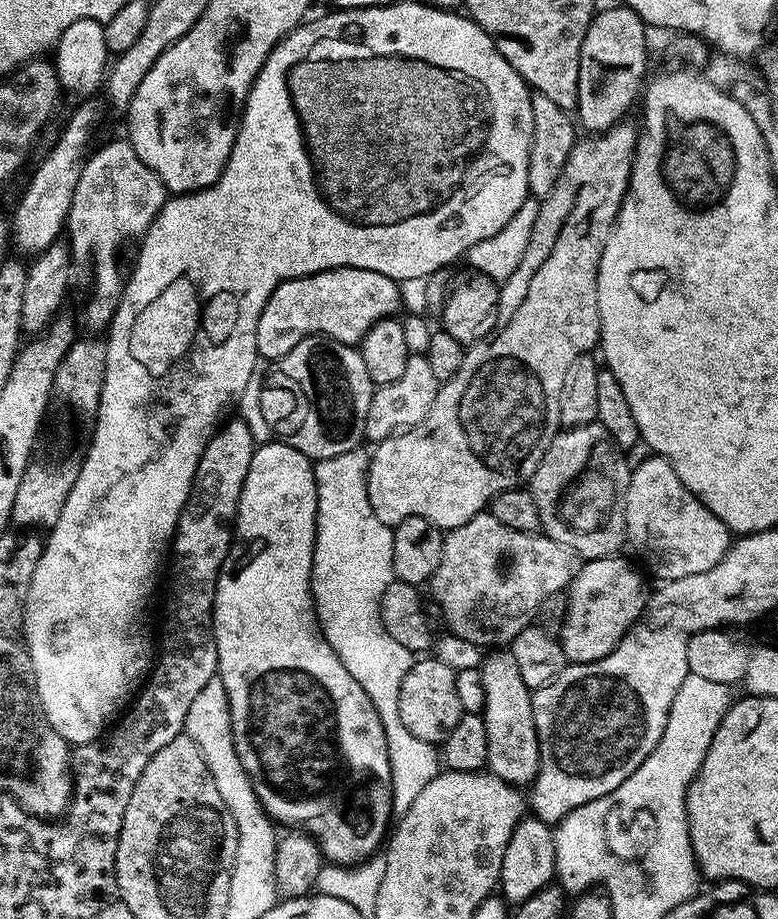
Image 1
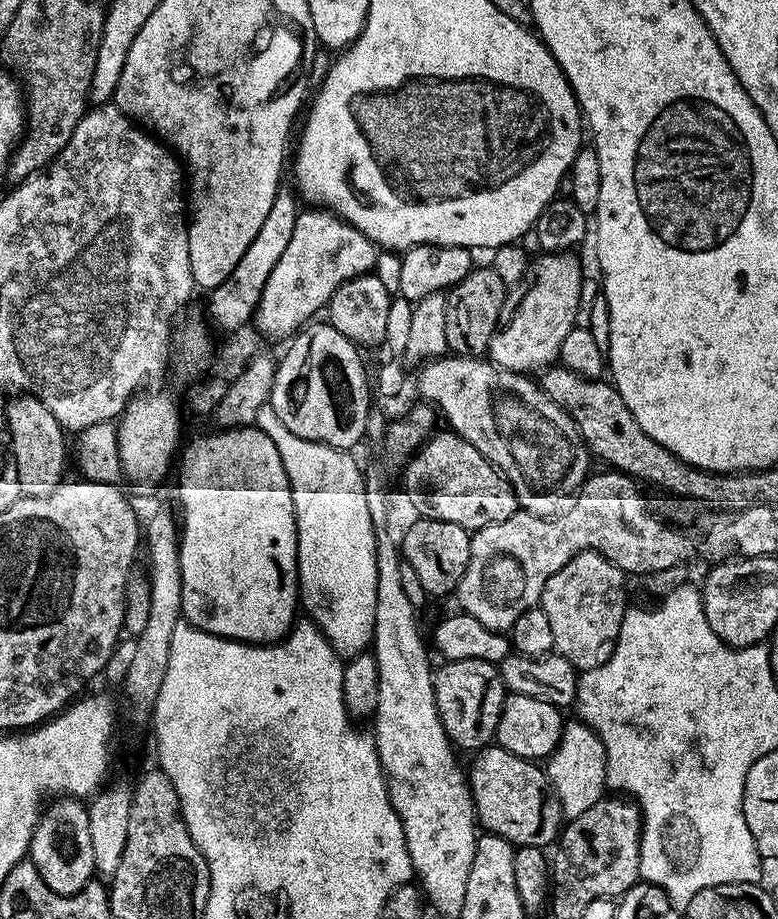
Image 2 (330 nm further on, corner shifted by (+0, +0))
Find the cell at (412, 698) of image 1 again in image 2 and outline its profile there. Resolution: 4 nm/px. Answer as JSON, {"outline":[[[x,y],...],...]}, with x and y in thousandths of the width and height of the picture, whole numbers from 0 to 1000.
{"outline":[[[578,718],[567,724],[559,728],[555,745],[558,764],[577,806],[587,815],[629,813],[638,804],[640,781],[650,756],[641,726],[623,718]]]}

